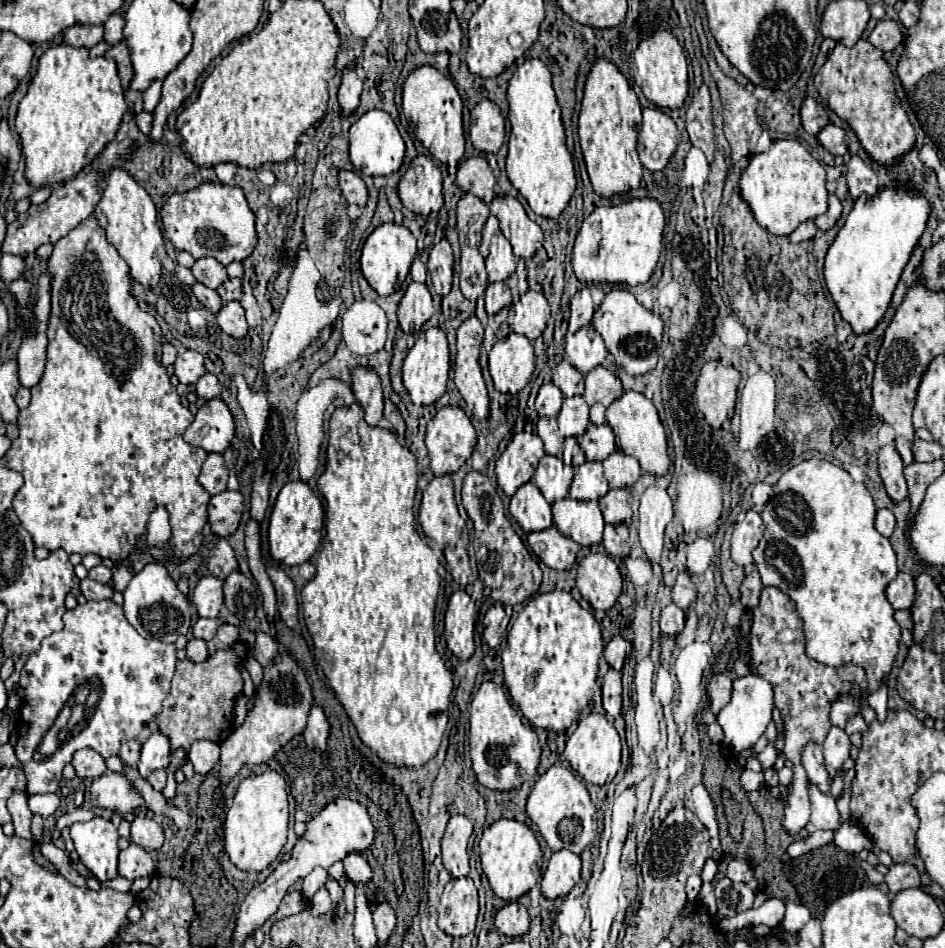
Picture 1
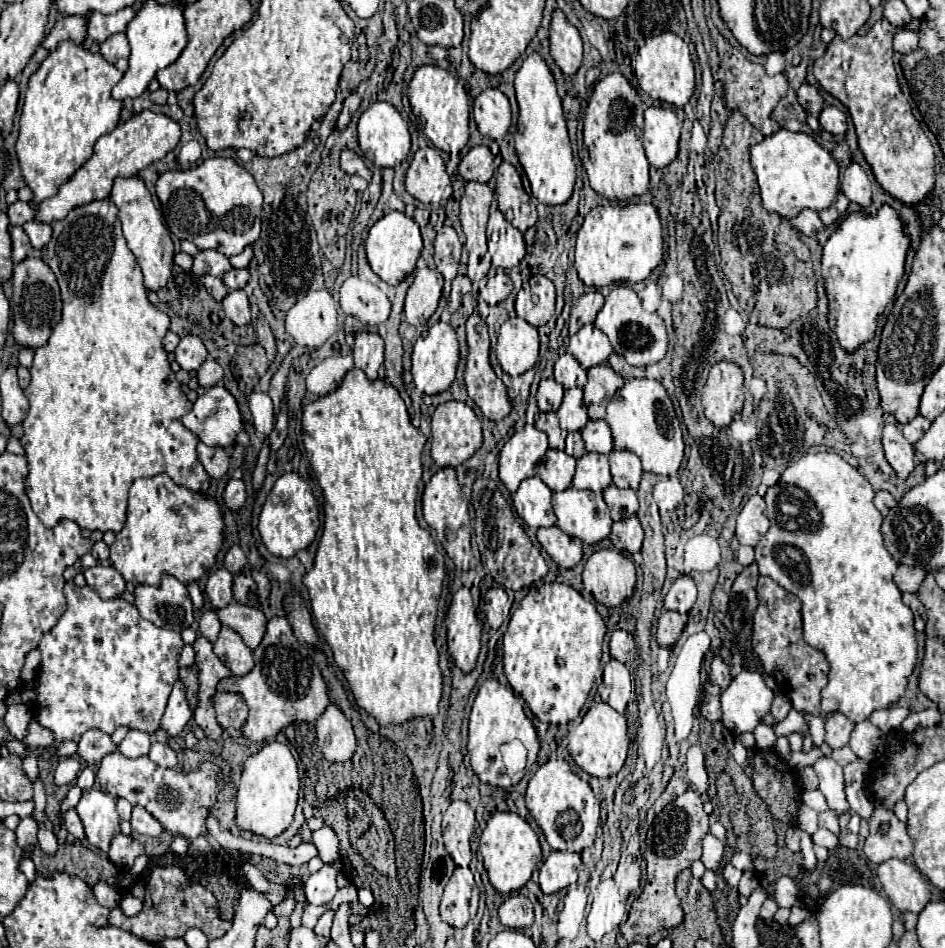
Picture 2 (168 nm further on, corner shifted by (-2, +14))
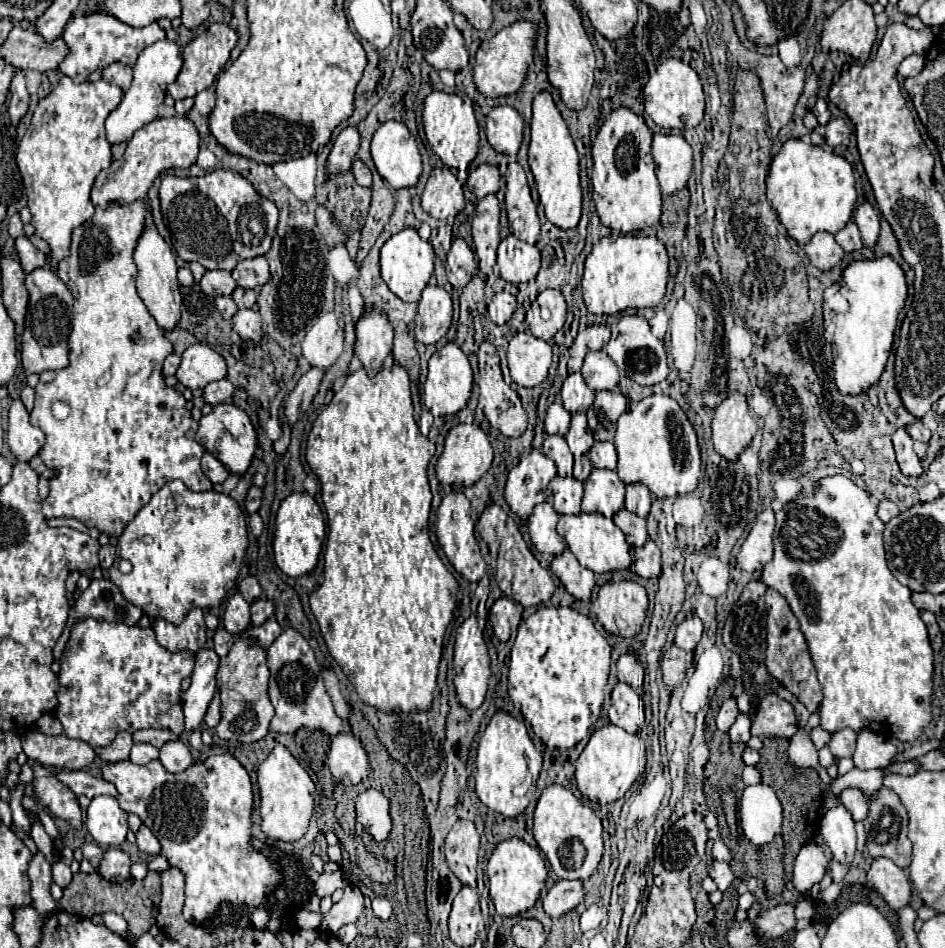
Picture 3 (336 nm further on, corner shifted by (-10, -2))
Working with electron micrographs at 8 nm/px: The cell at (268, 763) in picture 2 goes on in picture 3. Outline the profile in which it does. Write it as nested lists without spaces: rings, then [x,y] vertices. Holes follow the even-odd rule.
[[[276,744],[268,758],[258,766],[258,786],[262,796],[262,832],[268,838],[276,838],[282,842],[294,842],[302,838],[308,830],[308,822],[314,810],[316,786],[308,772],[300,766],[300,762],[290,754],[290,750],[282,744]]]

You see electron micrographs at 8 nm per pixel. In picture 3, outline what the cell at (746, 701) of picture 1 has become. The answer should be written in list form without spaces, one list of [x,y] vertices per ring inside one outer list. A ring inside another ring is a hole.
[[[754,712],[752,714],[738,714],[736,722],[732,724],[732,728],[728,730],[728,736],[732,742],[748,742],[750,740],[750,726],[754,720]]]

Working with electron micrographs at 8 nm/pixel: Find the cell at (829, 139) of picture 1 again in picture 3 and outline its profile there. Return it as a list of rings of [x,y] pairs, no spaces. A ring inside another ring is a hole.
[[[832,118],[832,120],[826,124],[824,140],[826,140],[826,144],[828,144],[830,148],[846,146],[848,140],[850,140],[850,128],[848,128],[848,124],[846,124],[842,118]]]

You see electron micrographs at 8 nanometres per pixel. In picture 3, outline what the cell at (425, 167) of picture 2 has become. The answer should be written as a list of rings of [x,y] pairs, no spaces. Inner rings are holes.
[[[446,166],[432,170],[422,194],[422,208],[432,218],[448,218],[464,210],[462,184]]]

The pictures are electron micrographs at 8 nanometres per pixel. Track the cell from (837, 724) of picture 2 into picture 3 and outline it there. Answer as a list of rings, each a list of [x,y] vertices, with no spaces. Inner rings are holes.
[[[844,728],[840,732],[834,732],[832,734],[832,740],[830,740],[830,750],[836,758],[850,758],[854,754],[854,748],[856,748],[856,732],[852,728]]]

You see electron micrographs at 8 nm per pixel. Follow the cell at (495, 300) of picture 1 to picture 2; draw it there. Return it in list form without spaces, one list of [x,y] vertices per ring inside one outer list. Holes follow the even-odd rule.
[[[502,268],[496,270],[496,276],[488,278],[486,282],[486,294],[484,294],[484,300],[488,304],[498,304],[502,302],[508,294],[512,292],[512,280],[506,276],[506,272]]]

